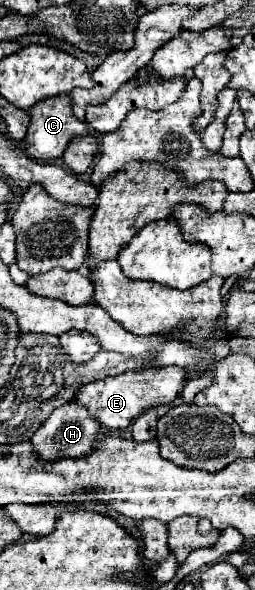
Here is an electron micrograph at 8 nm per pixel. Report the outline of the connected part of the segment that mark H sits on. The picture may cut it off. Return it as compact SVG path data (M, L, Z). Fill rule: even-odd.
M68 402L68 404L58 406L42 422L42 426L32 436L32 444L34 444L36 450L40 450L40 456L44 460L58 460L58 458L64 458L64 456L80 458L94 448L98 430L100 430L100 422L96 422L96 418L92 418L92 414L88 414L88 408L84 408L76 402Z

